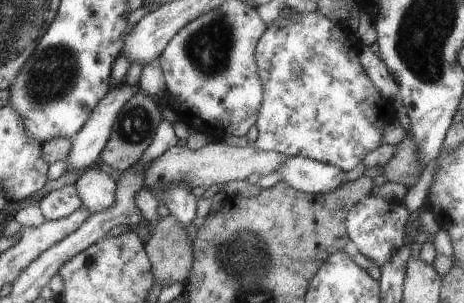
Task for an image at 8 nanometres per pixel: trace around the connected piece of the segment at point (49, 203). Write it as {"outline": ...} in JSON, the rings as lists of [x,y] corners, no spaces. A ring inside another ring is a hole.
{"outline":[[[75,184],[62,186],[46,193],[36,203],[45,221],[56,220],[80,208],[82,201],[78,196]]]}

